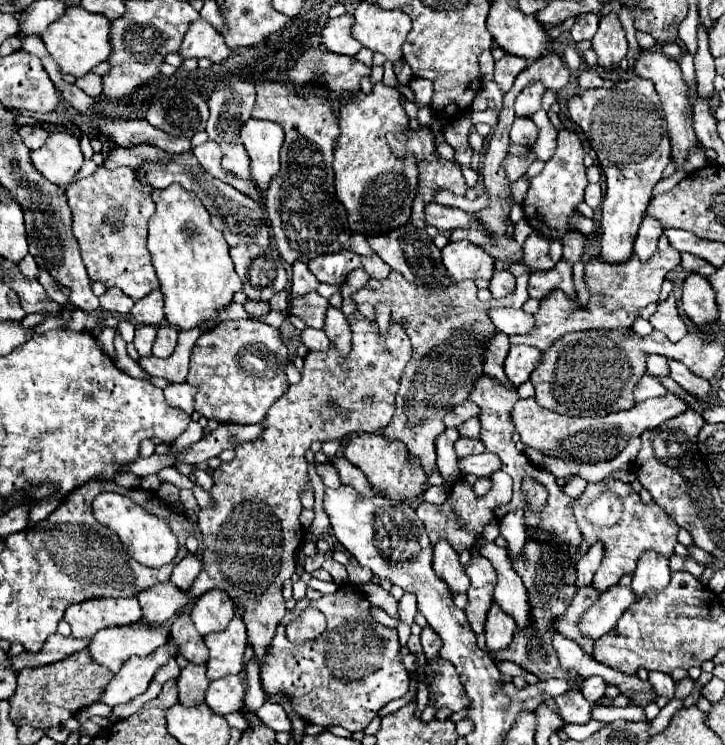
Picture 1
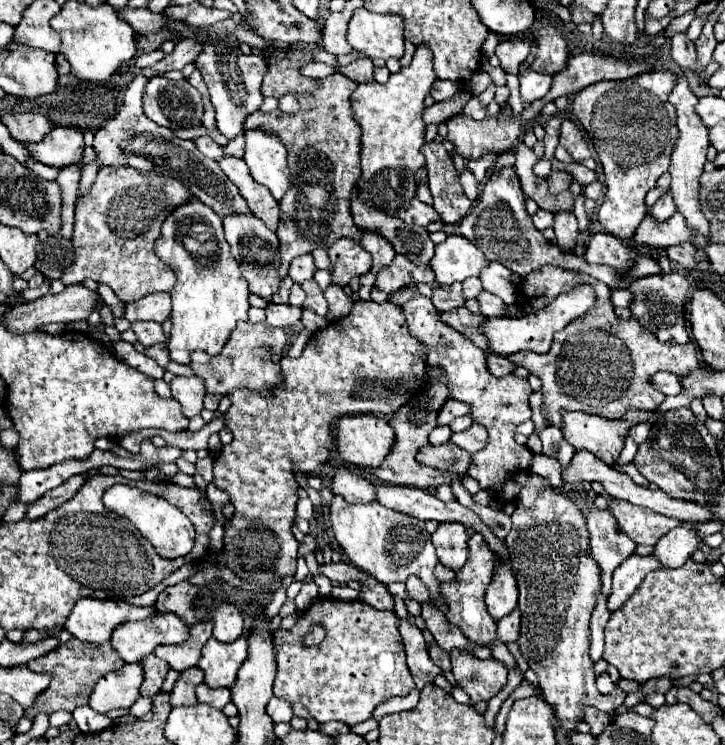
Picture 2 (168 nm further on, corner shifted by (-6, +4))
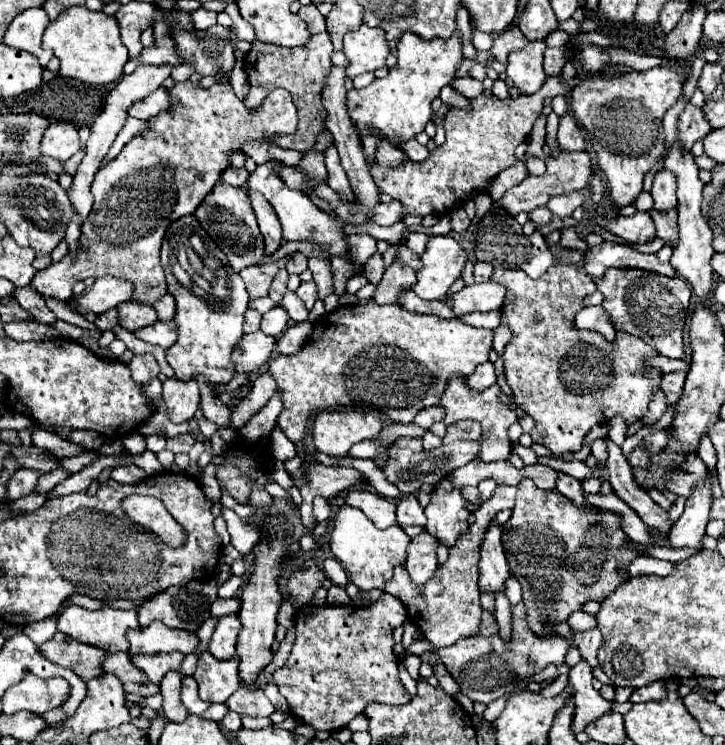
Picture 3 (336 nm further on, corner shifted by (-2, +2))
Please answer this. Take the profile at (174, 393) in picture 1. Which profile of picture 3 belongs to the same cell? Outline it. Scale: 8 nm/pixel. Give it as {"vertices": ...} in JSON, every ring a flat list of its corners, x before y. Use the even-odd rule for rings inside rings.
{"vertices":[[166,380,162,398,168,404,168,414,172,422,186,422,200,408,200,390,196,380]]}

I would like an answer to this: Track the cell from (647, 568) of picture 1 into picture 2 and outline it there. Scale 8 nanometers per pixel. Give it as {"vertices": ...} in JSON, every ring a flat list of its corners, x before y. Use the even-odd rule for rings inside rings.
{"vertices":[[682,522,680,528,672,528,666,536,662,536,652,552,652,556,664,568,682,566,698,548,702,546,702,538,698,536,698,524]]}

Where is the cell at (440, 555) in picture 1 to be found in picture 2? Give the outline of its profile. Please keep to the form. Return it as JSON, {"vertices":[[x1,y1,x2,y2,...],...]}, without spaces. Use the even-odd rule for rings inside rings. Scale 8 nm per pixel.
{"vertices":[[444,522,438,524,436,532,432,534,432,544,436,548,438,560,452,568,454,572,464,566,468,560,468,534,464,524,458,522]]}

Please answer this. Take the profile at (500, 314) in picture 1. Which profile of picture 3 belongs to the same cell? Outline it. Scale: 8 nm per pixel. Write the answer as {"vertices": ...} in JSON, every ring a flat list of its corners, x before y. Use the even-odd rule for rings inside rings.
{"vertices":[[486,282,486,284,474,284,466,286,458,294,450,296,454,302,452,310,462,316,468,312,490,312,502,307,505,300,506,288,496,282]]}

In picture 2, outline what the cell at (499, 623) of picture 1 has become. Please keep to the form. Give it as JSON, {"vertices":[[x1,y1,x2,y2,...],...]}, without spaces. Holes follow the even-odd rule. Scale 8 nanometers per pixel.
{"vertices":[[496,560,492,582,486,588,488,612,498,622,506,614,510,614,516,608,516,604,518,604,518,586,514,574,504,560]]}

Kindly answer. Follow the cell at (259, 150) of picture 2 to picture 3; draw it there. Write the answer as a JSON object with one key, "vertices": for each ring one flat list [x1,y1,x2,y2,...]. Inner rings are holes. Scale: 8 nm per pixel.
{"vertices":[[268,160,264,164,258,164,256,170,248,178,248,188,262,192,264,198,270,202,270,206,276,210,278,220,280,220,282,230,284,230,284,240,290,240,290,242,306,242,308,240,314,244,328,244,332,256,346,258,346,240,342,234,344,224,338,218,332,220,328,214,318,210,304,192,288,188,282,182,282,178,278,176,278,168,280,168,278,160]]}

